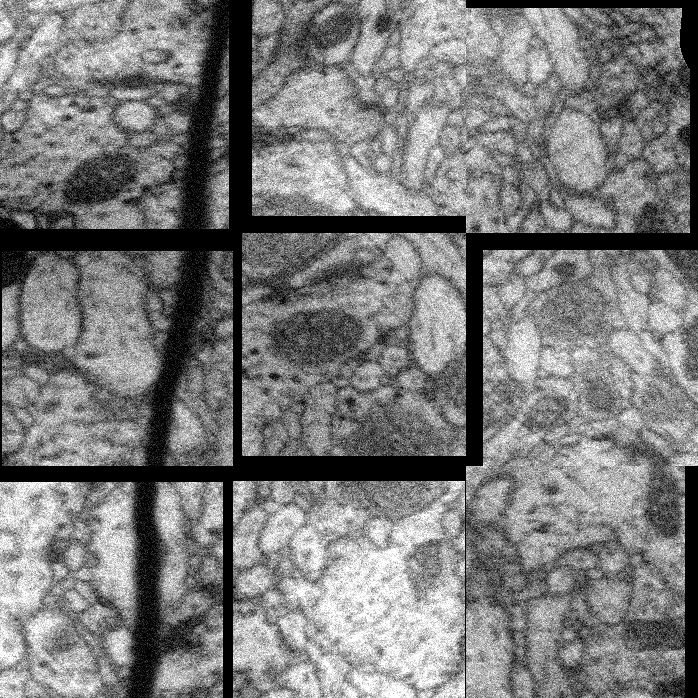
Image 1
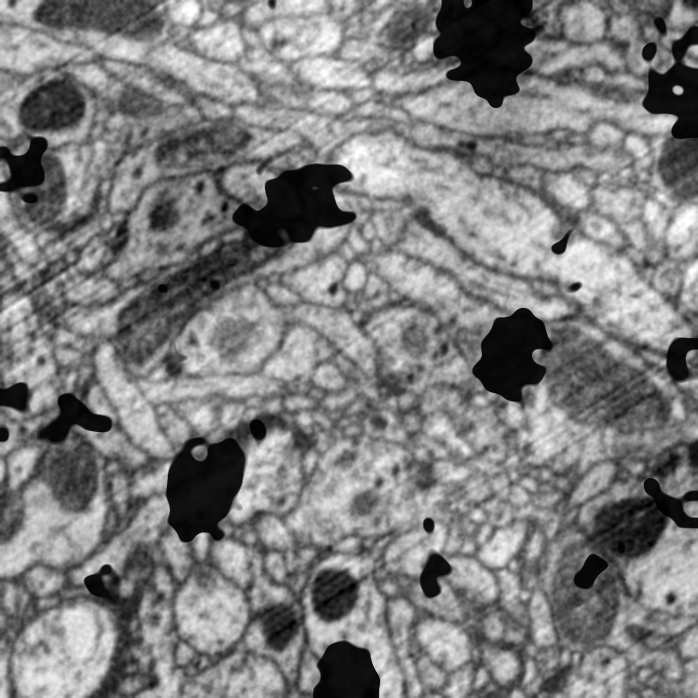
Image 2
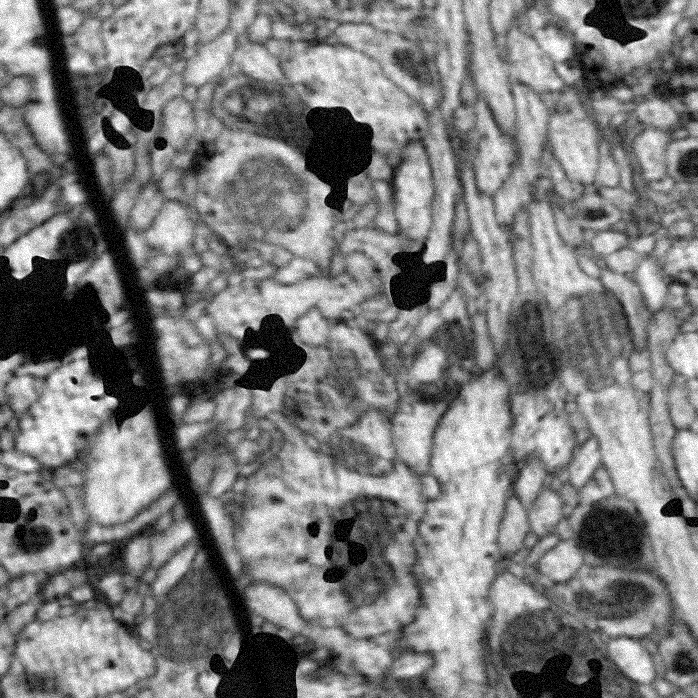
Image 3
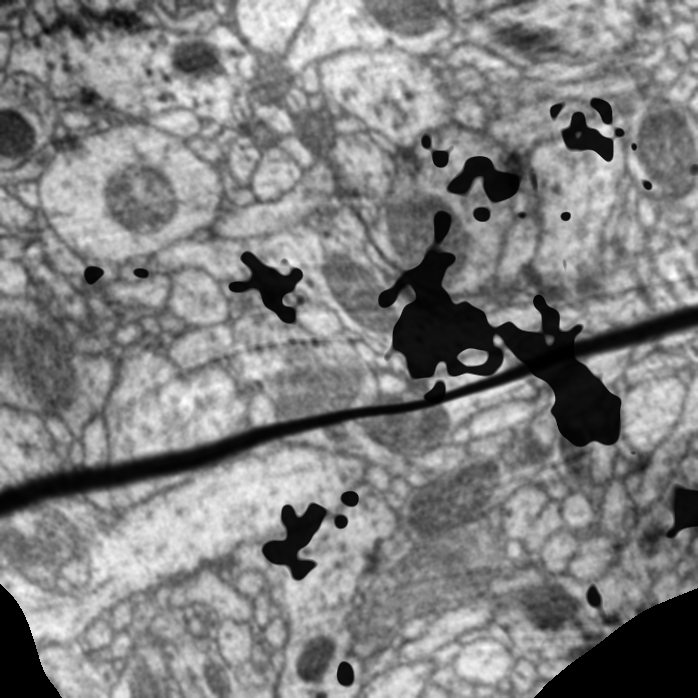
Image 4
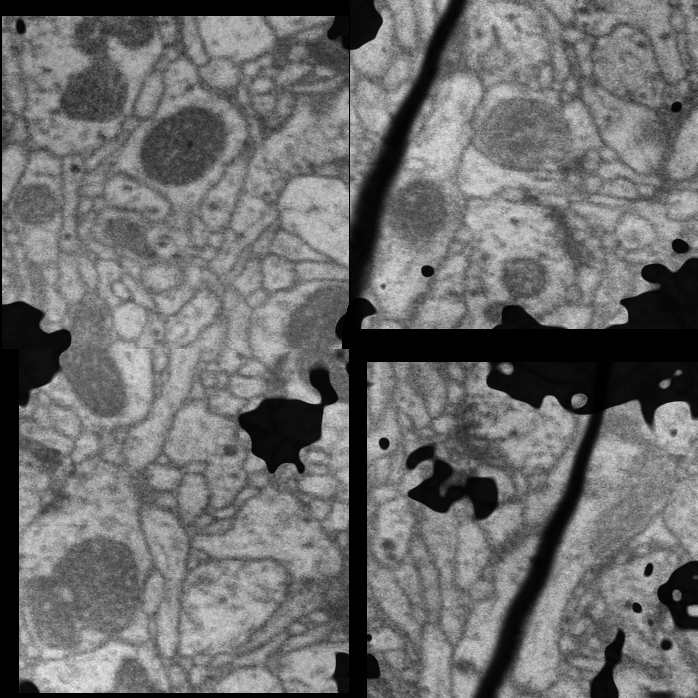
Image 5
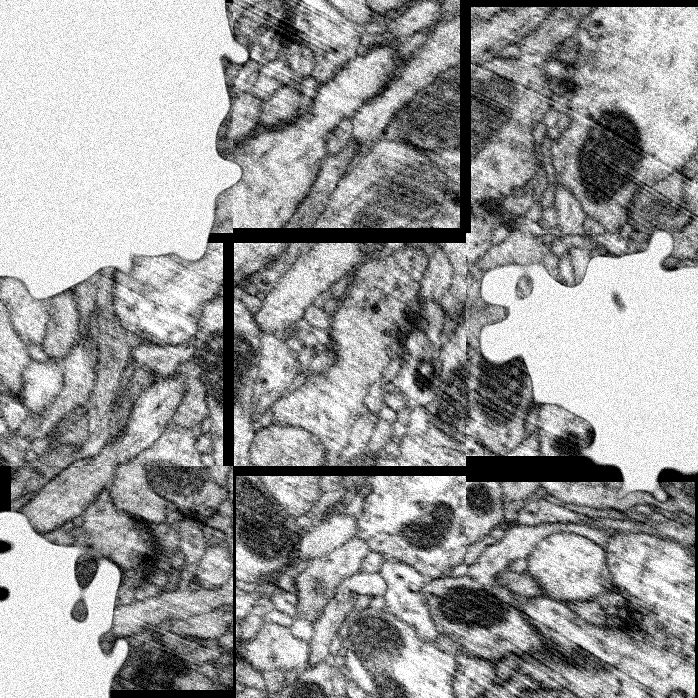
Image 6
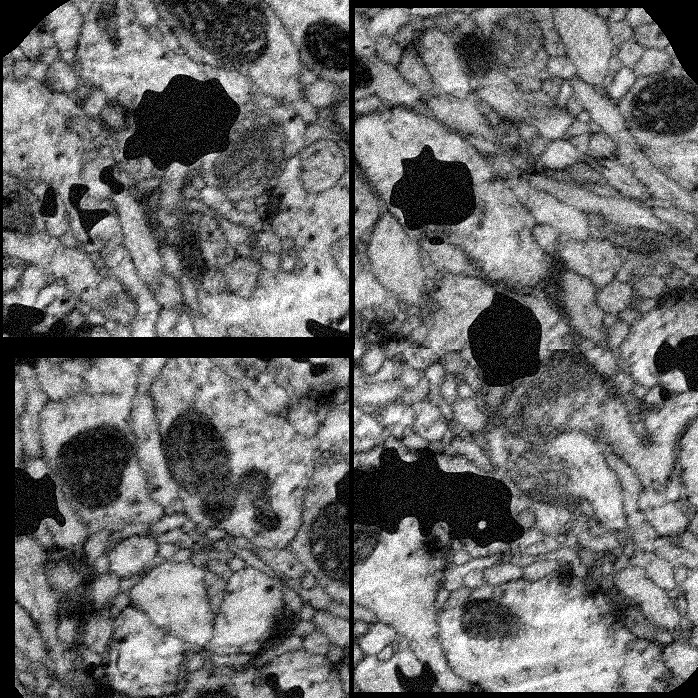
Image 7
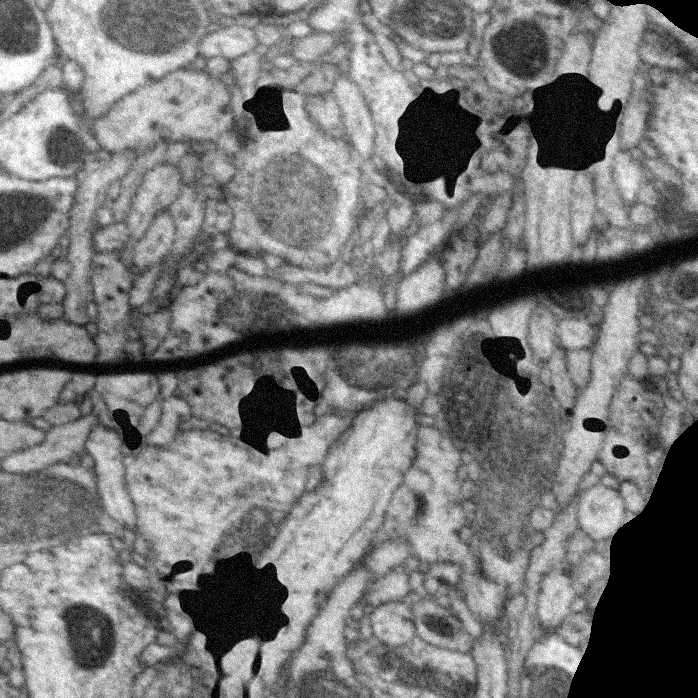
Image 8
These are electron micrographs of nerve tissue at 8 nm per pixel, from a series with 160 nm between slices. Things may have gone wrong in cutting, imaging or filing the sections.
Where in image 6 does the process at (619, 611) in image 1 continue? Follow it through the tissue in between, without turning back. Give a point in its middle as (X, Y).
(348, 0)

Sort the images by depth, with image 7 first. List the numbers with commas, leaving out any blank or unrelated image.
7, 5, 6, 2, 3, 8, 4, 1

